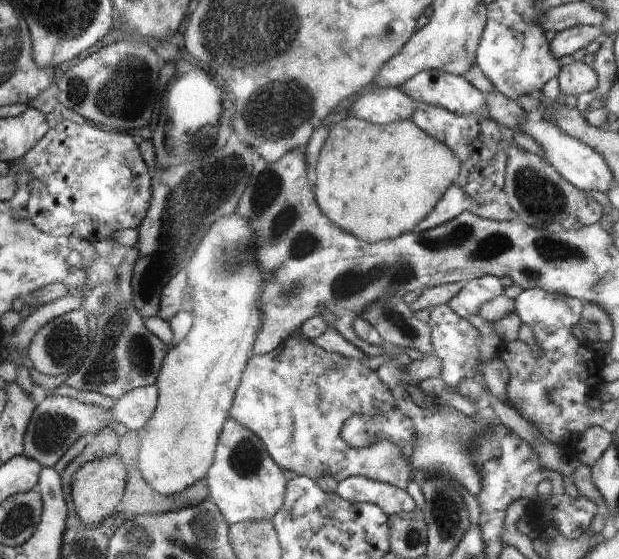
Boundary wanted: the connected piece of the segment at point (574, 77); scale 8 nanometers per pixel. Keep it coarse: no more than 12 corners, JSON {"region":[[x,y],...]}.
{"region":[[584,61],[559,68],[560,91],[572,97],[592,91],[597,73]]}

